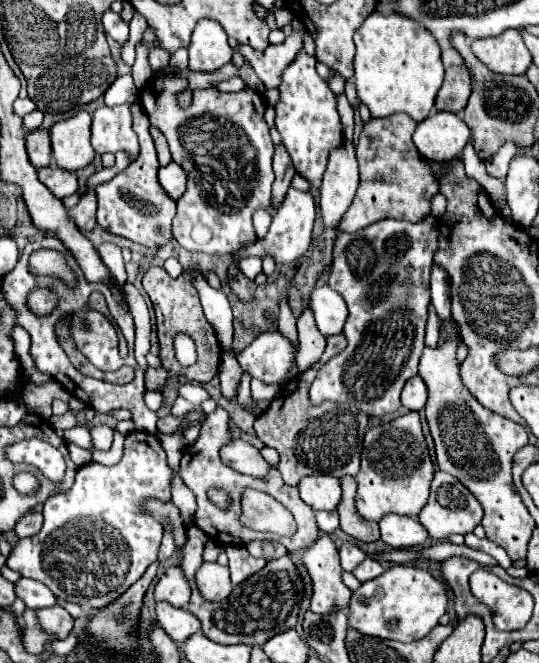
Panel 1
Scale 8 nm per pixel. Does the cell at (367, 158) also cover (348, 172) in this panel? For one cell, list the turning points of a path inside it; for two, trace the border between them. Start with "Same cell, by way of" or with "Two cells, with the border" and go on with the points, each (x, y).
Two cells, with the border (337, 228), (342, 216), (350, 207), (359, 186), (359, 166), (355, 155), (355, 148)

